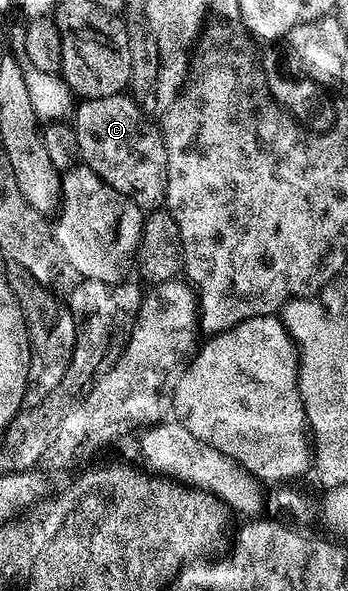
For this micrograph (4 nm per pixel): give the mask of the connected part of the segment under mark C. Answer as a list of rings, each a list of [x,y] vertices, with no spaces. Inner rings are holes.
[[[123,93],[121,95],[113,95],[112,97],[100,97],[99,99],[88,99],[79,102],[76,110],[72,115],[72,126],[76,133],[76,141],[80,145],[80,159],[85,166],[91,167],[93,171],[104,180],[108,185],[112,185],[112,189],[116,189],[116,193],[124,193],[124,197],[128,197],[128,201],[135,203],[137,207],[141,207],[143,212],[149,213],[159,210],[165,204],[166,190],[168,189],[168,149],[162,140],[161,130],[156,126],[149,114],[139,107],[138,103],[129,94]]]

